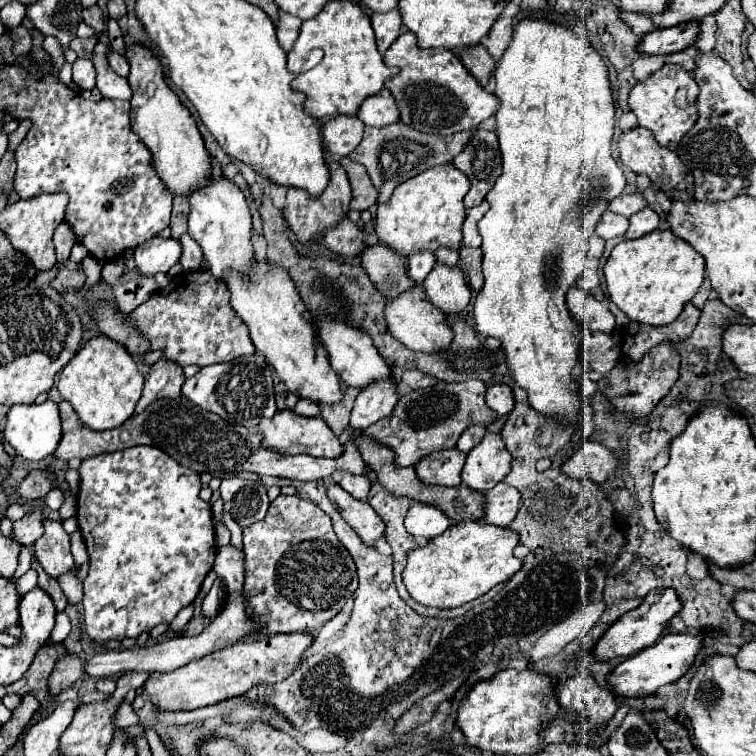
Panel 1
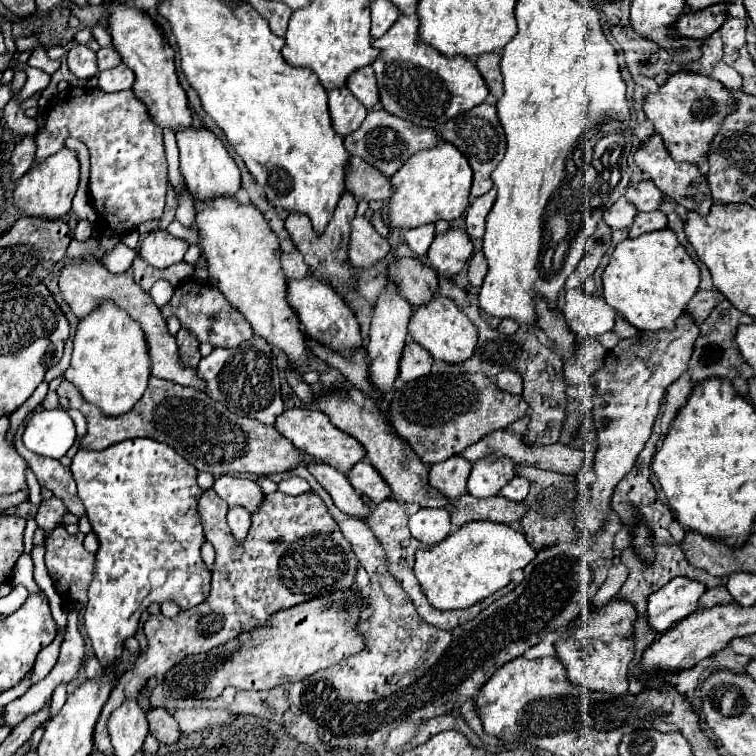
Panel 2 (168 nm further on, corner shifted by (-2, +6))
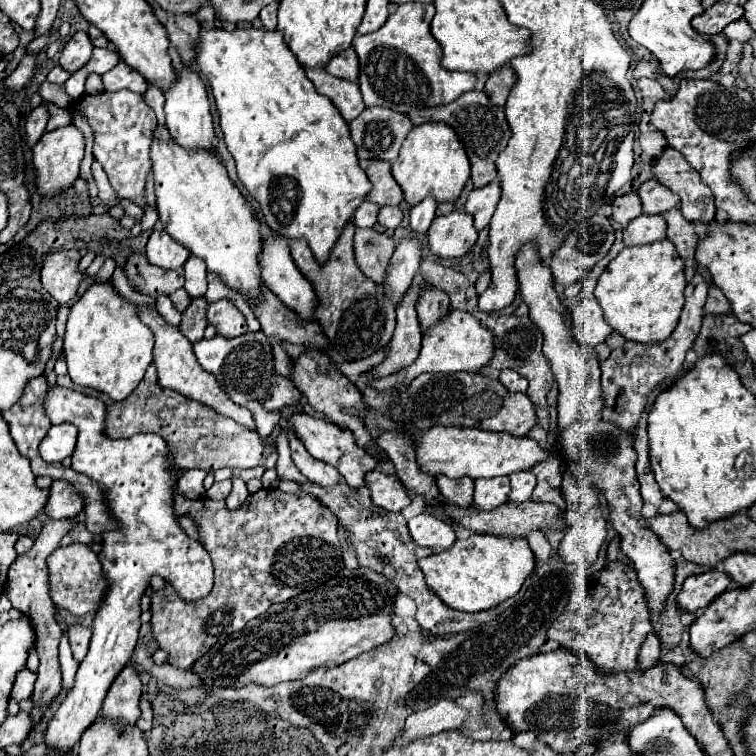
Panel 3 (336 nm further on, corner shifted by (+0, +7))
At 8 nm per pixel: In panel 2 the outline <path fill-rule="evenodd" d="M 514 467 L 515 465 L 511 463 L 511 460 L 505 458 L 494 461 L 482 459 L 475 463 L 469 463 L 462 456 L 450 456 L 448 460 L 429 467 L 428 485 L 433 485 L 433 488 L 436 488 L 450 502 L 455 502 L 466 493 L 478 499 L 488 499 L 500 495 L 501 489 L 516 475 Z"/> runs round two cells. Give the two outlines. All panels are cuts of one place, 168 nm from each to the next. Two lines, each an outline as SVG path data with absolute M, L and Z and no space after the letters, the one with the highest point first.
M450 456L448 460L433 464L428 469L428 485L433 485L445 499L455 502L467 493L467 481L472 463L462 456Z
M501 458L478 460L472 463L471 475L467 481L467 493L478 499L500 495L500 491L516 475L511 460Z

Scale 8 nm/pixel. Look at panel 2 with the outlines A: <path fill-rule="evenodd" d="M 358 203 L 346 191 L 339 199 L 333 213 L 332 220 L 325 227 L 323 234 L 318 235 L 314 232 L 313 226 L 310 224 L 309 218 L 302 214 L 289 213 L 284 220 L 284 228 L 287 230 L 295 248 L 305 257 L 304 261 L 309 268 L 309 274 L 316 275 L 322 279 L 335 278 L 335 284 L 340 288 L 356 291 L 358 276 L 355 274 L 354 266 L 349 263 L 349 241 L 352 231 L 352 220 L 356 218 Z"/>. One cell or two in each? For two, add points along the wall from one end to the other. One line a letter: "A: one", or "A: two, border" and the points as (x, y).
A: one

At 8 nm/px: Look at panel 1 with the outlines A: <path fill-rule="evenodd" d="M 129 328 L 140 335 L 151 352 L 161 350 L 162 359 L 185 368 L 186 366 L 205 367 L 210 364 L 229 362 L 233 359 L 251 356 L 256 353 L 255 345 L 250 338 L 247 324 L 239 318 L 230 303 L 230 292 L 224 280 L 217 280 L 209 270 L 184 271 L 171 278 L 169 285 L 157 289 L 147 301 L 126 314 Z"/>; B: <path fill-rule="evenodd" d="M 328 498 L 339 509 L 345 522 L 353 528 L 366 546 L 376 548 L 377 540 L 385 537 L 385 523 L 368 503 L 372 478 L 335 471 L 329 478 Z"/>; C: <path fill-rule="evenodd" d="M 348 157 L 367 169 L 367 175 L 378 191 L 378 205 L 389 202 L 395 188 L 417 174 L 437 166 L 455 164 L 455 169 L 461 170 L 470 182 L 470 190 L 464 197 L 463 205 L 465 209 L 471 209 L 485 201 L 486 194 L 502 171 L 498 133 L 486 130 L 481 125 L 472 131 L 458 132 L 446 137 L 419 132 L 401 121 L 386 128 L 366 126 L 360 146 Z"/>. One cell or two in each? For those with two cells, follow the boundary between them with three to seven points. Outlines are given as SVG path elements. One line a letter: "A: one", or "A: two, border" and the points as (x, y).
A: one
B: two, border (329, 482), (337, 483), (356, 499), (367, 501)
C: two, border (473, 130), (469, 143), (455, 157), (455, 163)

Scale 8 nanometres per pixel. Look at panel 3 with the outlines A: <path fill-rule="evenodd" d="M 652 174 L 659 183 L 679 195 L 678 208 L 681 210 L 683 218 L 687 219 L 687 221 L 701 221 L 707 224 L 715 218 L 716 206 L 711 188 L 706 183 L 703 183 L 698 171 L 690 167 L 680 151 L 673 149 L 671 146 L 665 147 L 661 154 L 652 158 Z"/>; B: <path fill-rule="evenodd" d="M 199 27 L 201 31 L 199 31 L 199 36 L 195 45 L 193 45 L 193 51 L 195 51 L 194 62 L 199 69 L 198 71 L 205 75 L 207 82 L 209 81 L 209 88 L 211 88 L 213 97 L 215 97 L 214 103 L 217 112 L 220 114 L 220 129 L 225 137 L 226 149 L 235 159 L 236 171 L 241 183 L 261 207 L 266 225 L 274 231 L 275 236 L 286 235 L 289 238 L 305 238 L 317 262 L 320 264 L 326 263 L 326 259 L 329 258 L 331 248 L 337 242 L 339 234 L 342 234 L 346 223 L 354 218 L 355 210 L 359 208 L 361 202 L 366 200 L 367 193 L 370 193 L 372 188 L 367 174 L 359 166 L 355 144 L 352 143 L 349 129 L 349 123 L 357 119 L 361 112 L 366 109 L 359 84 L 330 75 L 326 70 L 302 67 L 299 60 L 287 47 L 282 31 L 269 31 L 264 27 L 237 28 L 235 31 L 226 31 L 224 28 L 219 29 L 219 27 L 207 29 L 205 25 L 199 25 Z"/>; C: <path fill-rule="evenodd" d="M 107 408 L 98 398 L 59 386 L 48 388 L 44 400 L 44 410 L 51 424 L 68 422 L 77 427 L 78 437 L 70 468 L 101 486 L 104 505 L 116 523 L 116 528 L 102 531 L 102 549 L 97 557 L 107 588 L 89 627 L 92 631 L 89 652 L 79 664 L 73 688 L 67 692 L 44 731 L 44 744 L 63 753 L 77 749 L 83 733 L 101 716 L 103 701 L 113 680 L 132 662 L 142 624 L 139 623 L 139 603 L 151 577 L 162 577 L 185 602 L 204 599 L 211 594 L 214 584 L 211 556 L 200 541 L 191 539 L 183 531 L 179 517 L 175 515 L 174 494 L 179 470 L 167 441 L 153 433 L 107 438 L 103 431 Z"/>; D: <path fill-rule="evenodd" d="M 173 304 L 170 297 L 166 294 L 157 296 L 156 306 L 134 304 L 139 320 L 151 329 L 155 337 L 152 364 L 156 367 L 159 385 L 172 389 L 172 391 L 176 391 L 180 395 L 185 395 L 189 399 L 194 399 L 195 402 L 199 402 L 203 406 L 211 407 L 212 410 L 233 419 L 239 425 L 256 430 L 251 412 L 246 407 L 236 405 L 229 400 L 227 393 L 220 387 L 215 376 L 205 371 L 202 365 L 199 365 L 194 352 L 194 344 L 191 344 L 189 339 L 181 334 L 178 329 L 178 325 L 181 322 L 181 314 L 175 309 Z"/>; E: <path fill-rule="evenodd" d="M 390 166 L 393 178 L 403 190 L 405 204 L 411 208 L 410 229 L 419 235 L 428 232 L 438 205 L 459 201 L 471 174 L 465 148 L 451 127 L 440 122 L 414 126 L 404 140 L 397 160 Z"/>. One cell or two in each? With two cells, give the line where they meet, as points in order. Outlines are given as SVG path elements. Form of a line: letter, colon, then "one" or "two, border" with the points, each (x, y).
A: one
B: two, border (305, 68), (306, 77), (312, 85), (329, 99), (340, 116), (348, 124)
C: one
D: two, border (156, 306), (155, 309), (167, 321), (177, 326)
E: two, border (438, 204), (431, 196), (428, 196), (411, 208)

